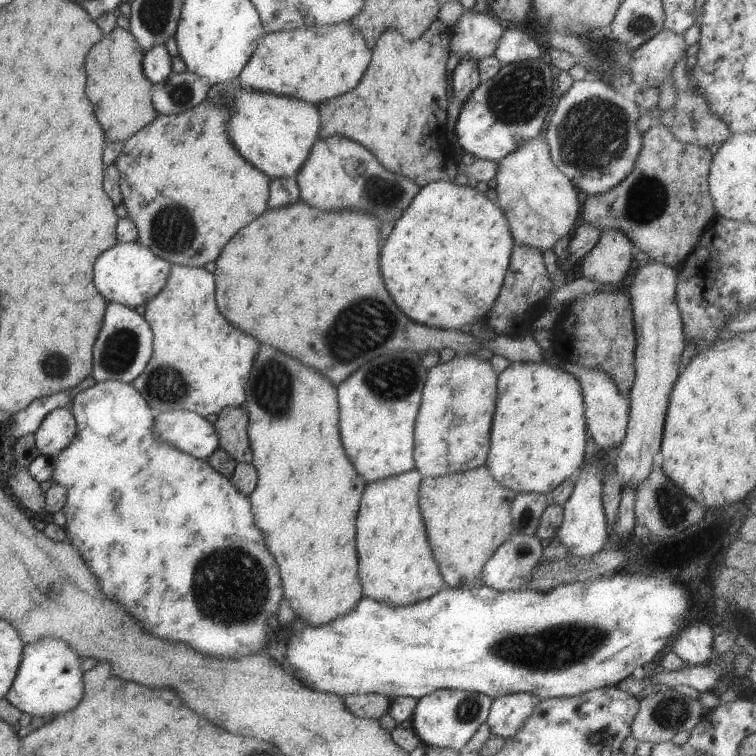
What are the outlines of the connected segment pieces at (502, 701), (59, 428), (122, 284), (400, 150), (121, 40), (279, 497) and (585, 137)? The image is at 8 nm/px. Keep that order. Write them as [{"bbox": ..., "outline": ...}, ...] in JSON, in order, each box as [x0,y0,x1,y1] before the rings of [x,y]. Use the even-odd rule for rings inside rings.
[{"bbox":[485,692,539,739],"outline":[[[528,692],[511,693],[492,699],[485,722],[490,728],[490,734],[504,739],[513,736],[539,701],[538,696]]]},{"bbox":[34,406,76,459],"outline":[[[71,406],[57,407],[43,417],[34,432],[34,443],[40,454],[50,459],[71,442],[75,431],[76,422]]]},{"bbox":[93,240,170,309],"outline":[[[136,240],[130,243],[117,243],[105,250],[93,266],[93,284],[97,292],[108,303],[114,302],[132,309],[145,304],[165,284],[170,264],[151,252]]]},{"bbox":[317,19,458,188],"outline":[[[439,19],[431,22],[425,32],[412,41],[405,40],[399,31],[385,29],[370,51],[370,61],[359,84],[351,92],[319,104],[317,110],[321,122],[318,138],[324,139],[333,135],[349,138],[365,146],[388,171],[414,180],[420,188],[433,181],[453,183],[455,175],[458,174],[458,165],[454,162],[454,147],[446,134],[450,124],[446,112],[450,97],[445,79],[445,63],[450,36],[451,29]]]},{"bbox":[85,26,157,142],"outline":[[[117,26],[87,51],[85,94],[91,100],[95,118],[103,128],[105,140],[109,142],[126,141],[157,115],[150,99],[152,82],[144,75],[141,66],[143,53],[134,36]]]},{"bbox":[243,346,366,626],"outline":[[[259,346],[253,364],[251,364],[251,372],[247,378],[247,386],[245,386],[245,400],[243,406],[247,409],[248,425],[246,433],[249,441],[249,448],[252,452],[251,464],[256,470],[256,487],[248,499],[251,505],[251,514],[257,524],[257,528],[263,534],[265,546],[271,552],[271,556],[275,558],[279,572],[281,572],[281,586],[283,586],[283,598],[289,600],[289,606],[295,610],[295,614],[299,618],[303,618],[307,624],[311,626],[319,626],[325,624],[338,616],[343,616],[345,612],[349,612],[355,602],[361,598],[361,584],[357,580],[357,554],[355,554],[355,512],[357,512],[357,504],[361,498],[361,490],[364,489],[366,481],[355,472],[355,467],[349,464],[344,448],[341,444],[338,427],[338,402],[336,397],[336,386],[324,379],[319,372],[315,372],[313,368],[307,368],[303,364],[299,364],[299,360],[285,356],[279,350],[273,350],[269,346]]]},{"bbox":[544,76,642,195],"outline":[[[588,76],[573,81],[572,85],[557,98],[544,135],[553,164],[572,180],[577,190],[586,195],[605,192],[623,180],[633,168],[635,157],[642,146],[642,135],[638,134],[635,128],[640,115],[636,104],[627,100],[618,89],[609,86],[605,80]]]}]

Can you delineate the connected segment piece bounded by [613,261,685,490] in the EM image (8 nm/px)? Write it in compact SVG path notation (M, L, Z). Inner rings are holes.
M657 261L642 262L635 270L633 277L625 290L630 298L634 320L636 346L634 347L634 380L627 392L629 402L628 423L623 440L617 446L613 460L614 469L623 479L623 487L633 487L635 490L649 474L653 457L658 454L662 437L662 428L668 407L668 400L673 383L679 370L679 359L685 348L682 320L677 303L676 271L674 267Z

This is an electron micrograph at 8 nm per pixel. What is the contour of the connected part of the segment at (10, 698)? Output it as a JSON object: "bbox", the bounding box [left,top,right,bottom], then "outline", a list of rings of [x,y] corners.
{"bbox":[5,638,81,716],"outline":[[[39,638],[23,644],[19,666],[13,682],[5,693],[8,703],[29,716],[63,714],[81,700],[81,658],[64,641],[55,638]]]}

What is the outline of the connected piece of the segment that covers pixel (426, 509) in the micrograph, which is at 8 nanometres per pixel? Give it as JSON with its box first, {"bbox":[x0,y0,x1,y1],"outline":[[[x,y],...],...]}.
{"bbox":[418,464,515,589],"outline":[[[484,464],[465,472],[422,477],[418,488],[418,507],[445,586],[466,589],[483,585],[483,565],[512,534],[509,507],[515,495],[499,484]]]}

